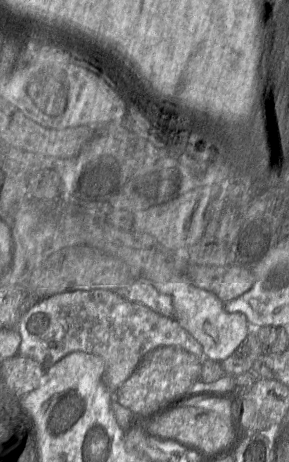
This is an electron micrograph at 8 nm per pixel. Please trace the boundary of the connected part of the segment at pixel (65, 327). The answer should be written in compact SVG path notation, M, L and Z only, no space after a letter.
M69 291L41 298L16 326L20 335L17 355L35 361L42 371L72 352L99 357L104 363L103 386L114 392L137 368L142 358L159 347L173 347L203 360L200 347L174 320L163 320L145 306L124 300L114 291Z

